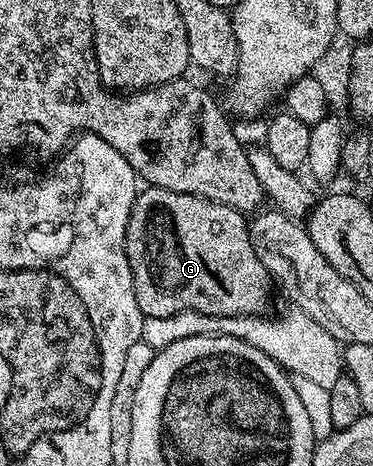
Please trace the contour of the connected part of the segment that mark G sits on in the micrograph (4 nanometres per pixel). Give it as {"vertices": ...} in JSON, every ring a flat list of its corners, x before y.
{"vertices":[[147,185,136,194,127,226,127,257,137,305,149,319,168,319,183,311,258,316,273,288,272,277,251,244,244,212,160,187]]}

